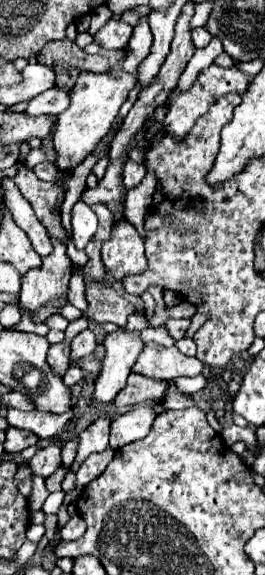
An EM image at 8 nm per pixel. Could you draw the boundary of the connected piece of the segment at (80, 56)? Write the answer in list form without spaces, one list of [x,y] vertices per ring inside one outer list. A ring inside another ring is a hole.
[[[70,39],[46,43],[46,47],[42,47],[42,51],[40,51],[40,55],[36,55],[36,59],[42,65],[54,67],[56,85],[64,87],[66,91],[72,89],[72,83],[76,83],[76,79],[82,71],[92,71],[92,73],[108,73],[110,71],[108,57],[88,55],[84,49],[80,49]]]

